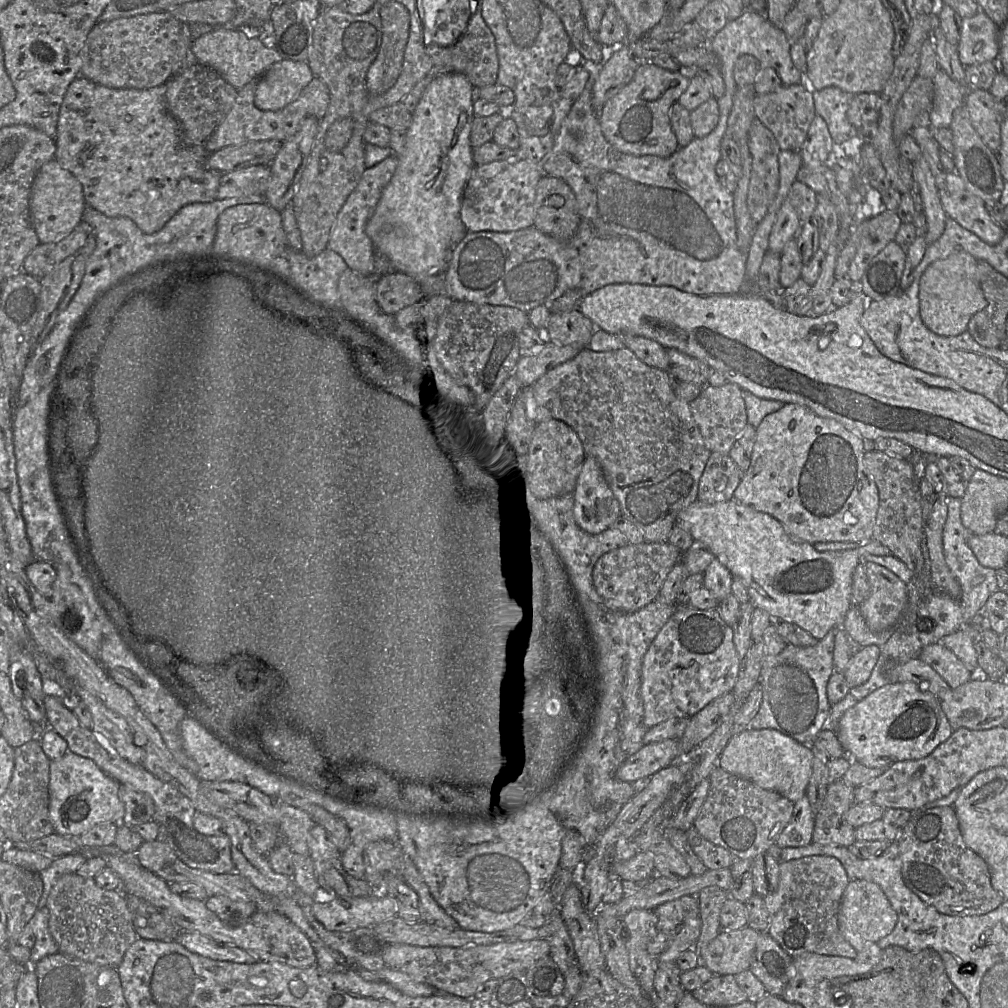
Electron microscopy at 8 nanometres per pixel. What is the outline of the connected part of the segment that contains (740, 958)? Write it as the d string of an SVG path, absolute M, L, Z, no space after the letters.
M749 926L721 930L715 939L697 951L700 964L714 975L737 975L748 970L759 935L759 931Z

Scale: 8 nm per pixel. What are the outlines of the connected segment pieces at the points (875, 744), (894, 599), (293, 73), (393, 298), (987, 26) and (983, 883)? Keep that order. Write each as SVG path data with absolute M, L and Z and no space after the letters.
M901 682L884 685L858 701L843 714L835 733L852 761L876 768L900 760L924 758L953 731L939 698L916 683Z
M871 561L863 563L870 593L859 605L868 628L880 632L894 628L907 606L907 584L887 568Z
M281 57L279 62L271 65L258 79L254 94L254 104L260 110L279 110L296 99L302 89L314 77L306 61L294 61Z
M392 272L378 277L375 287L375 300L380 309L393 316L401 309L424 298L420 283L402 272Z
M979 10L972 17L962 18L958 44L958 56L961 64L965 67L988 61L997 62L999 54L999 30L1000 27L983 10Z
M953 807L911 811L897 842L906 886L940 913L950 916L982 915L1004 901L991 885L987 863L964 843Z

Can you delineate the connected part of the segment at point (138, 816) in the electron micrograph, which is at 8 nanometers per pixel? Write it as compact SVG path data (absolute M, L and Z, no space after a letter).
M120 784L119 795L125 806L125 814L122 819L123 825L132 827L153 819L155 805L148 794Z

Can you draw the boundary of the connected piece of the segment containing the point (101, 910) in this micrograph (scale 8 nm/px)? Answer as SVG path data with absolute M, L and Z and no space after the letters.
M77 873L63 875L51 889L46 906L50 912L49 931L58 945L58 952L65 956L116 969L127 949L138 939L123 892L101 889L94 878Z

